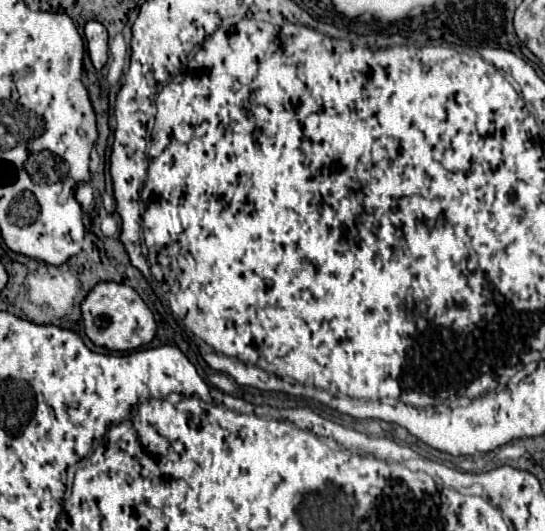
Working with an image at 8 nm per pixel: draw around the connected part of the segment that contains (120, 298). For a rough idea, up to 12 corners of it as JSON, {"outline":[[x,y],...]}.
{"outline":[[98,283],[82,301],[88,339],[134,351],[156,335],[132,287]]}

